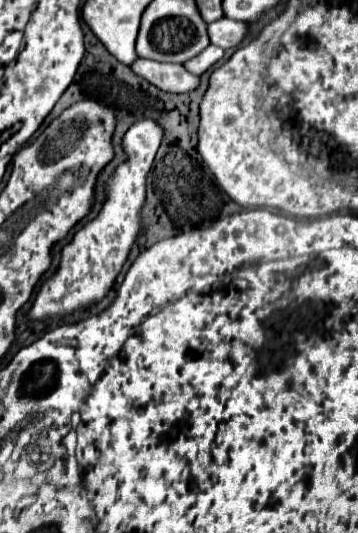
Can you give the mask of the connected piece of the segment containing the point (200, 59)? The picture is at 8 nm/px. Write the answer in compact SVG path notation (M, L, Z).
M211 44L211 46L205 48L201 54L197 54L193 60L187 60L183 66L185 66L189 72L201 76L201 74L205 74L215 62L219 62L223 56L225 56L225 50Z

